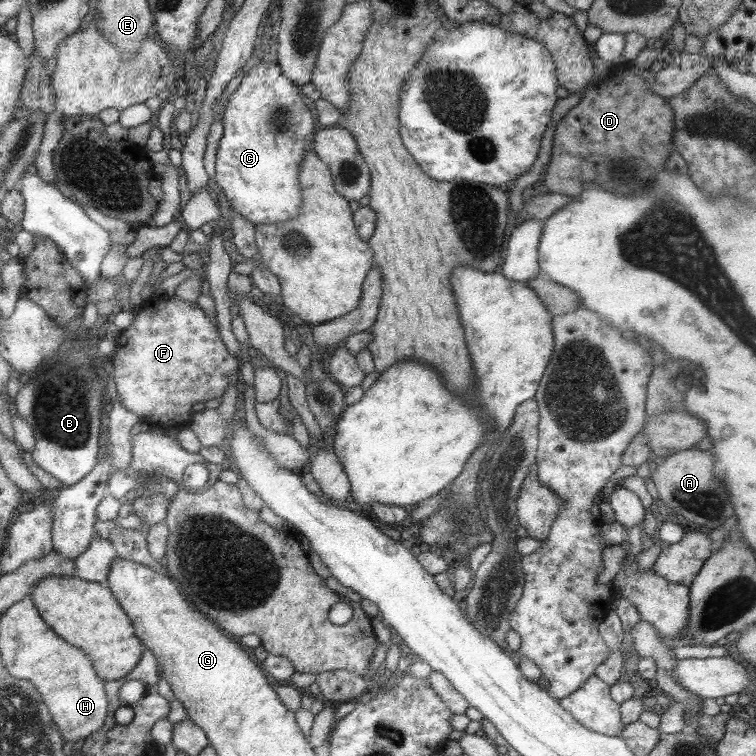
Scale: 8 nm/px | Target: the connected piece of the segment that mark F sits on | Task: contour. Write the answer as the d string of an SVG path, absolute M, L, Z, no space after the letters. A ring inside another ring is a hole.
M152 294L135 312L133 322L127 329L119 332L115 340L115 354L110 358L113 364L113 384L121 400L121 404L129 412L137 414L145 423L161 422L164 424L183 424L190 422L194 414L193 403L222 398L229 385L239 384L237 379L237 362L223 342L219 340L215 330L205 314L195 308L191 302L183 302L181 298L159 298Z

